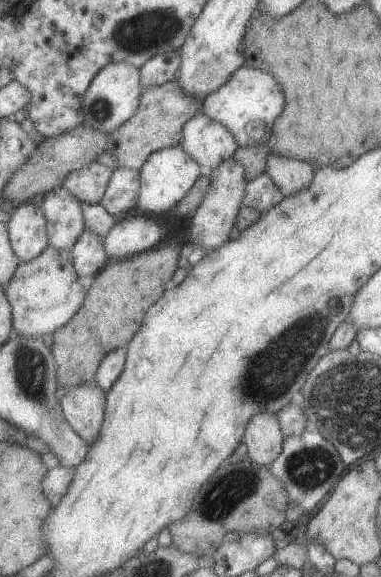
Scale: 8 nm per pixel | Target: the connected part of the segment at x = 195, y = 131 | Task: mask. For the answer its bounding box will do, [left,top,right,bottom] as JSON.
[183,112,241,172]

